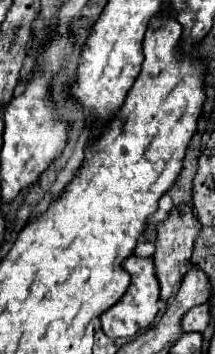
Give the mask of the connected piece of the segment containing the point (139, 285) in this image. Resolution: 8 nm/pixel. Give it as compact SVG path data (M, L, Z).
M128 257L122 267L130 273L130 287L126 291L126 295L116 303L112 305L108 311L104 311L100 315L100 321L102 321L102 329L108 337L130 337L130 335L136 335L140 329L146 329L156 313L158 313L158 299L160 299L160 289L158 289L158 277L154 275L154 261L148 257Z

